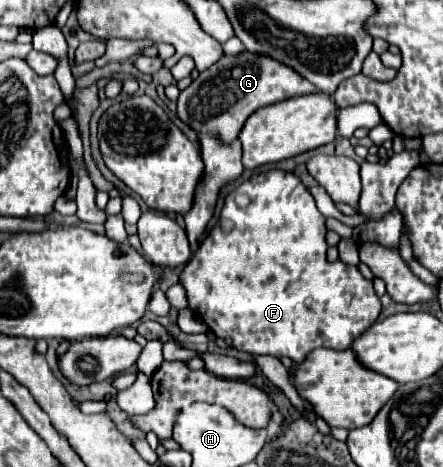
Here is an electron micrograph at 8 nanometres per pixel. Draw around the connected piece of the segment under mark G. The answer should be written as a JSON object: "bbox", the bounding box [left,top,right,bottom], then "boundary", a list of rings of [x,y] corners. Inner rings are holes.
{"bbox":[177,51,317,143],"boundary":[[[245,51],[237,57],[225,55],[215,65],[201,71],[201,75],[185,91],[181,91],[177,99],[177,117],[195,133],[211,133],[219,141],[231,143],[237,139],[247,117],[259,107],[311,93],[317,93],[315,85],[293,69],[277,63],[275,59]]]}

